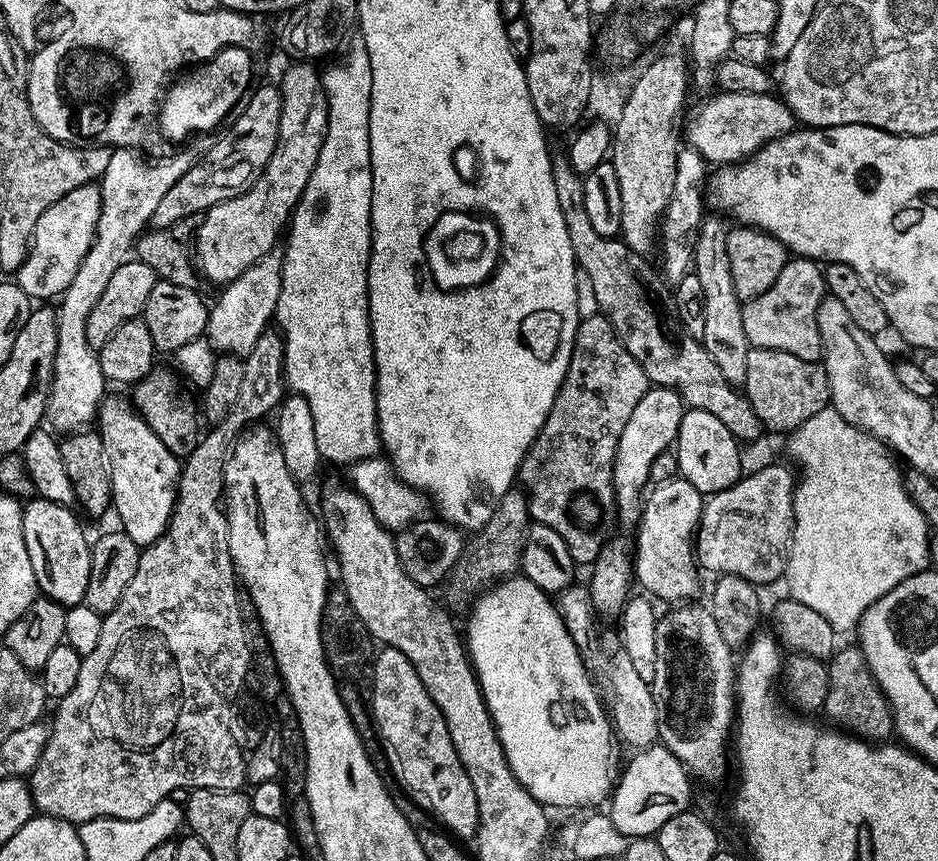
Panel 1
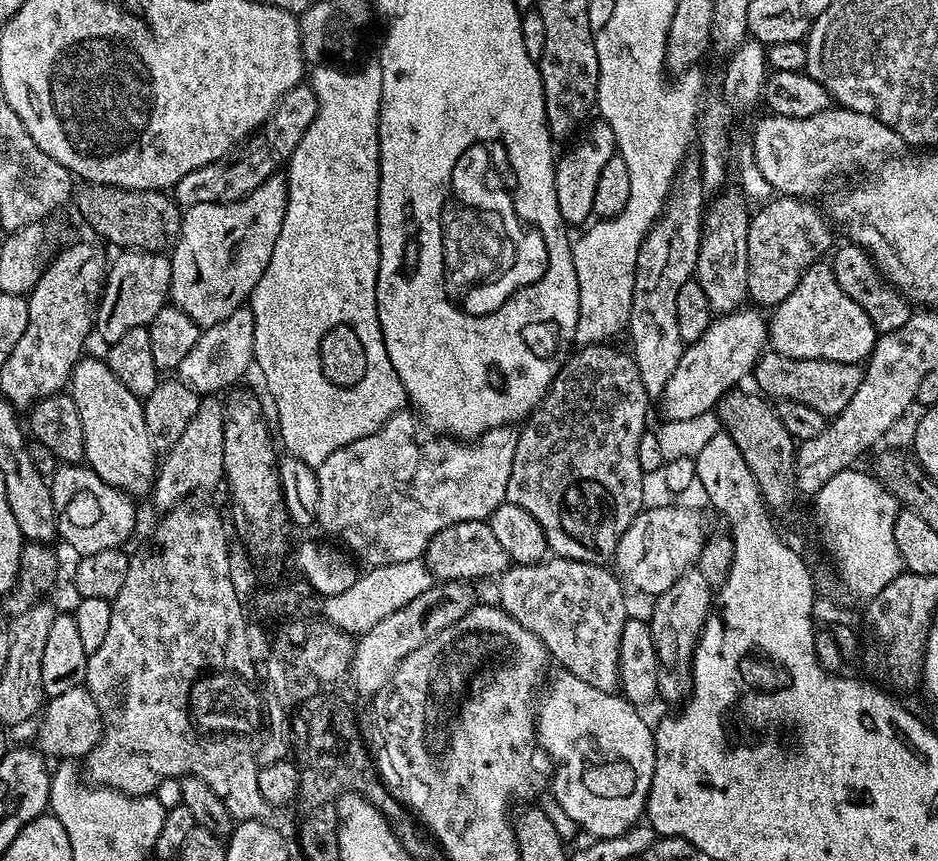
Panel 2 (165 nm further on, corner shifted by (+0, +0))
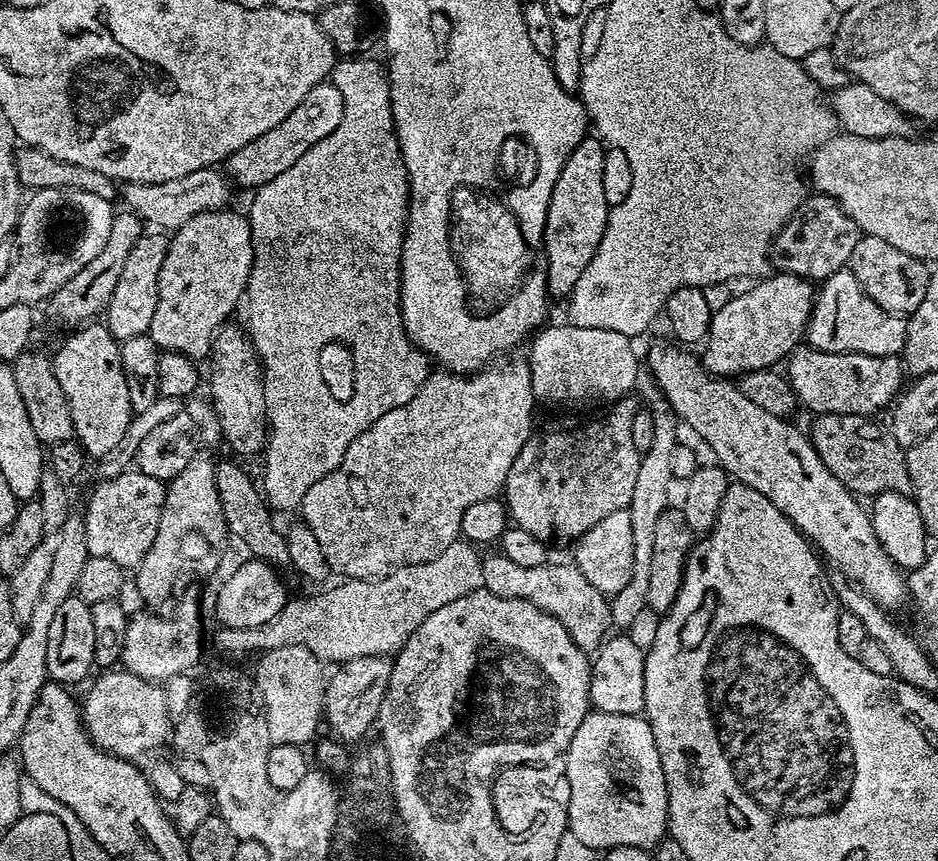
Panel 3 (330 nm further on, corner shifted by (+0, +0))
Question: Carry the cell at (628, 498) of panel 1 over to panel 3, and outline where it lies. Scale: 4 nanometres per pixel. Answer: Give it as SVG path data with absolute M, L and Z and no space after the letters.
M788 272L764 279L757 279L753 288L738 293L713 311L706 337L708 349L702 355L705 372L717 378L736 378L747 372L771 369L805 339L808 315L812 313L813 285Z

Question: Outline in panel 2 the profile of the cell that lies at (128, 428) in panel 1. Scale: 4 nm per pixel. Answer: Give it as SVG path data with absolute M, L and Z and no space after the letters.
M85 355L74 366L70 381L70 395L74 406L78 406L78 418L82 418L82 434L84 435L84 460L87 467L102 478L111 488L119 488L133 498L147 497L151 493L152 485L156 483L158 471L158 450L152 444L150 434L146 430L146 418L141 397L130 394L126 386L110 370L110 366L103 360Z

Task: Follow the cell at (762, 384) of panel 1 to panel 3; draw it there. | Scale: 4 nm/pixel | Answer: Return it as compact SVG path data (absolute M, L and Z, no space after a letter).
M797 346L788 353L786 377L793 395L801 405L812 411L812 414L854 414L871 417L879 408L887 409L901 391L900 379L906 376L900 356L871 356L857 352L823 352L817 348Z

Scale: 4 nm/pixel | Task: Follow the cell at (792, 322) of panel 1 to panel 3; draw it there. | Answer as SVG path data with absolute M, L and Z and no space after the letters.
M847 266L839 268L834 274L830 274L819 285L812 301L812 313L808 315L808 327L806 329L806 344L809 348L817 348L823 352L857 352L858 354L870 354L871 356L900 356L906 342L906 330L908 321L903 316L892 316L882 306L878 306L858 286L858 278Z

